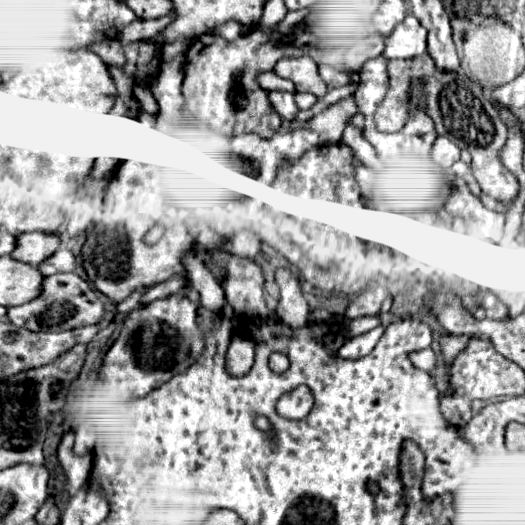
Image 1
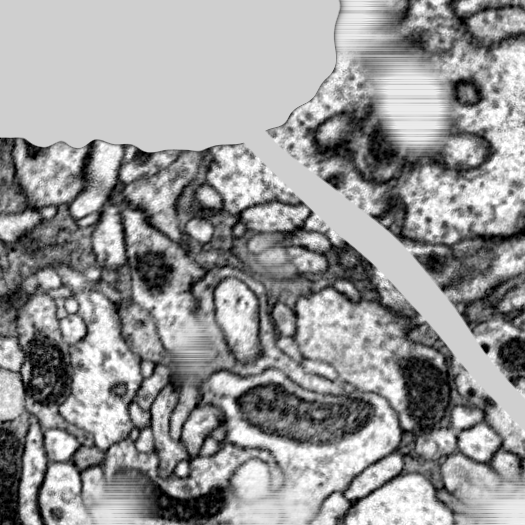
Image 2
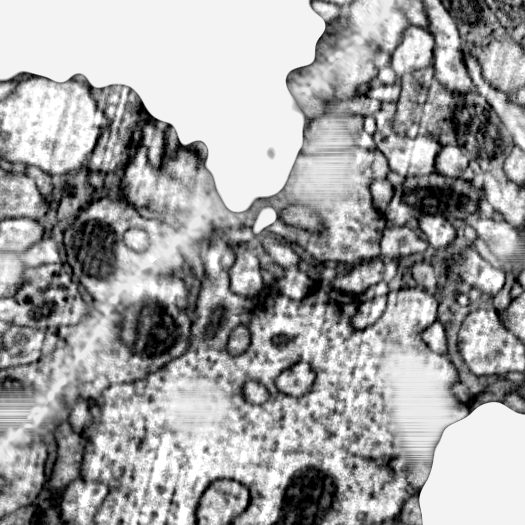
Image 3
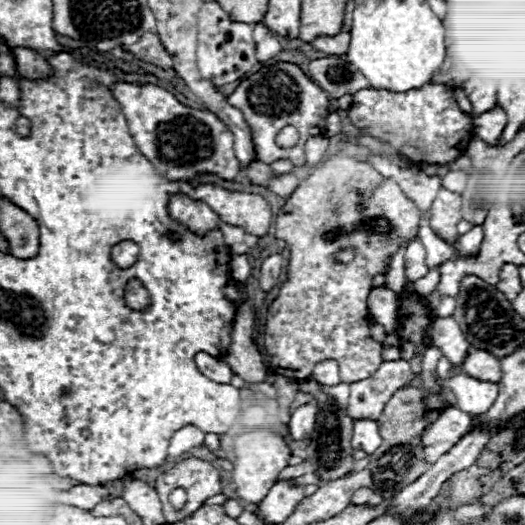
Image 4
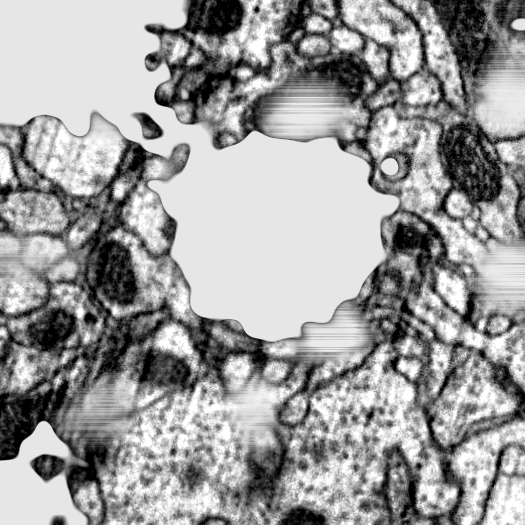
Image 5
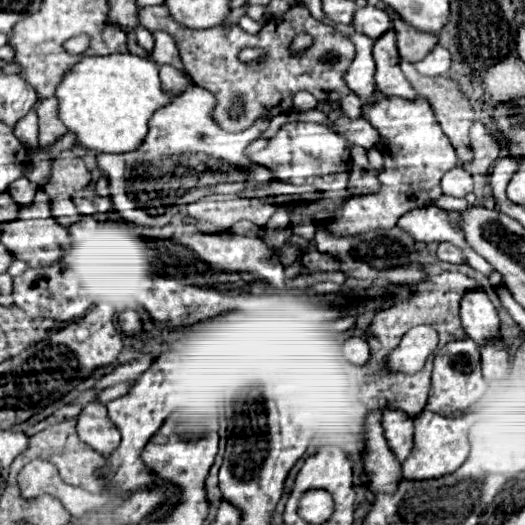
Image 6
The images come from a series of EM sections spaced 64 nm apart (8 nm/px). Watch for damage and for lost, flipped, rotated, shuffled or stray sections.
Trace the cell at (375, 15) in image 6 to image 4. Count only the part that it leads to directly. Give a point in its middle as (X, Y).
(524, 304)

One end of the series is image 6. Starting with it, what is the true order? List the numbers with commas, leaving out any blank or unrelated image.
6, 2, 5, 1, 3, 4

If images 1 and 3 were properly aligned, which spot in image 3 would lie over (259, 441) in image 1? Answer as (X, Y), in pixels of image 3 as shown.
(261, 414)

